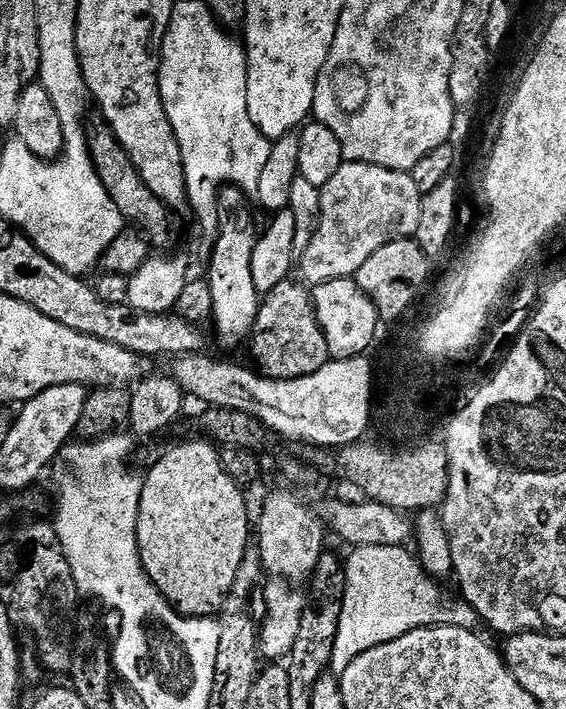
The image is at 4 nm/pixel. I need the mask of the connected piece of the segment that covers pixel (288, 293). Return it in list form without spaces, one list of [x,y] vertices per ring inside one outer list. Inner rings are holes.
[[[284,280],[261,299],[255,331],[250,336],[251,363],[270,379],[290,380],[314,375],[330,360],[327,339],[316,318],[313,293],[294,280]],[[292,328],[300,328],[300,332],[292,332]]]

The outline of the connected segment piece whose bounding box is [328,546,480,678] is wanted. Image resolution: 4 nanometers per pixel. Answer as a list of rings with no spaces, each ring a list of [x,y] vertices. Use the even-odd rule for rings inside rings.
[[[369,546],[357,547],[350,552],[352,554],[344,564],[345,591],[328,669],[331,675],[339,678],[354,659],[415,629],[439,624],[475,629],[479,625],[476,609],[467,600],[457,598],[452,601],[450,611],[442,604],[439,585],[427,576],[420,562],[406,550],[402,546]],[[376,574],[382,576],[376,577]]]

